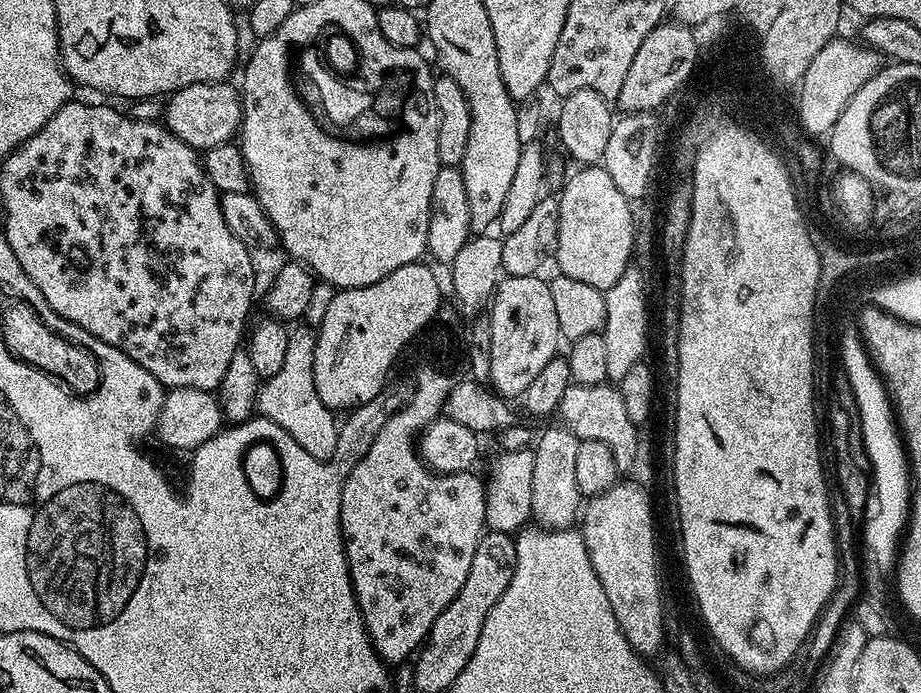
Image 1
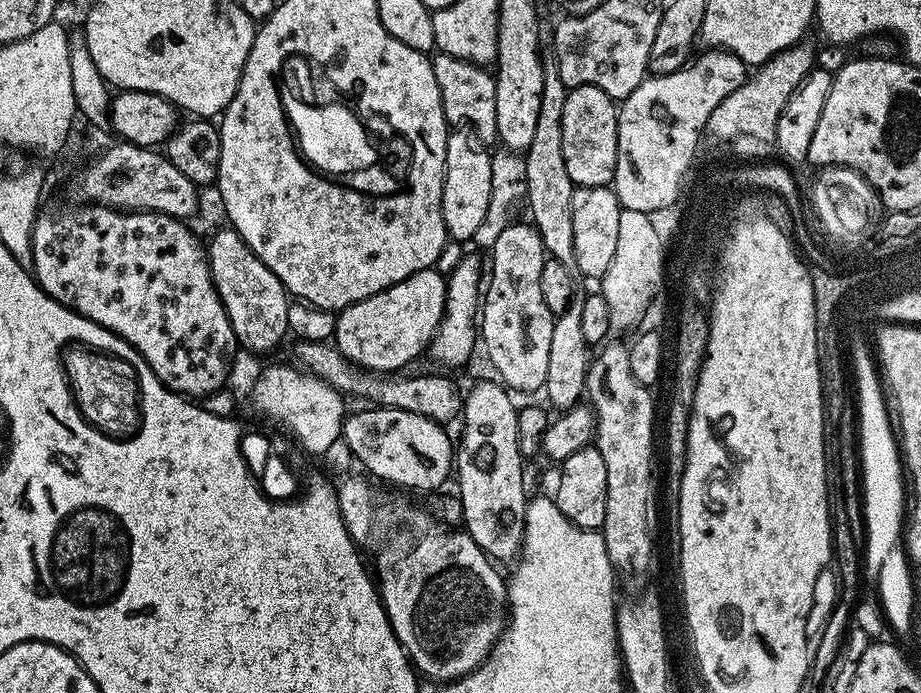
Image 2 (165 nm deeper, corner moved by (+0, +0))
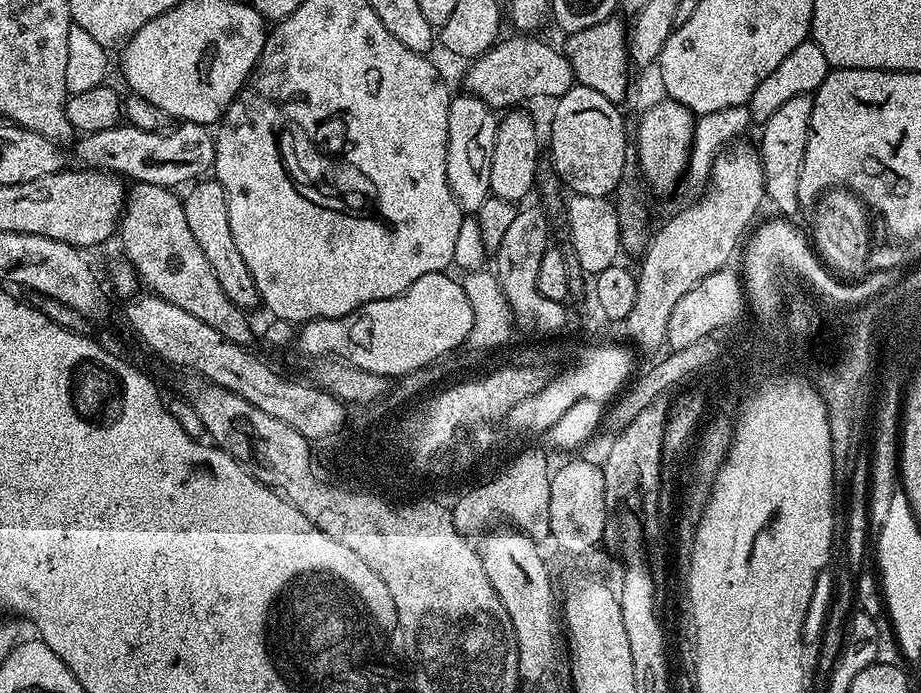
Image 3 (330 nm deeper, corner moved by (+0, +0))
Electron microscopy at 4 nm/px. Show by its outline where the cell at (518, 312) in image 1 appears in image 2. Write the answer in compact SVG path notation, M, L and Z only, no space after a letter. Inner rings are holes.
M511 222L502 230L490 256L492 273L489 271L486 276L482 311L478 317L482 350L484 346L489 362L496 367L495 375L513 393L539 393L546 382L550 334L554 334L552 311L542 299L542 266L546 259L544 243L531 223Z

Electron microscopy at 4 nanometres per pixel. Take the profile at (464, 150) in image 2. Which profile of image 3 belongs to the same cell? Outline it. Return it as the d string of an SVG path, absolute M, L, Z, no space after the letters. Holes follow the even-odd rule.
M461 94L449 99L446 178L460 211L465 214L476 214L482 204L492 196L490 162L494 158L497 123L497 113L477 96Z

